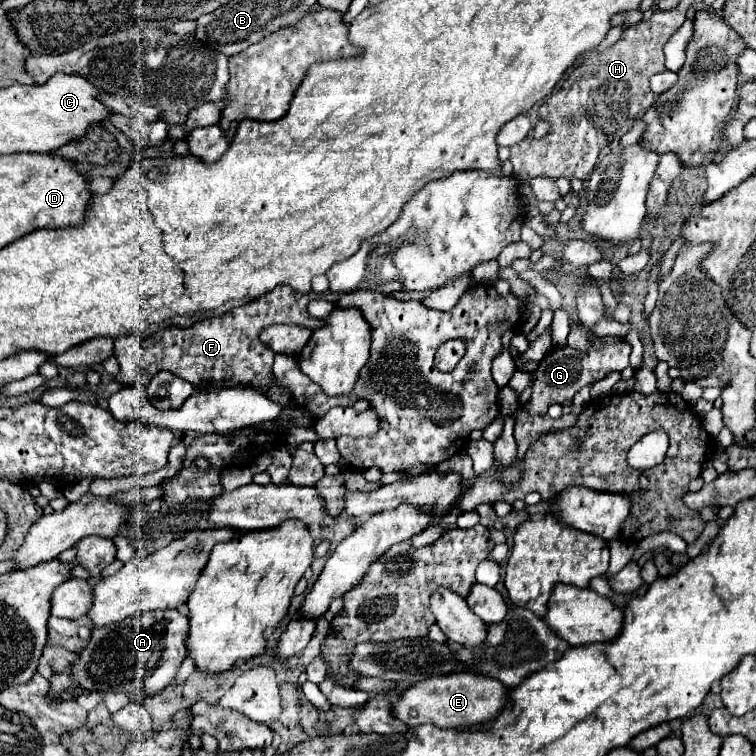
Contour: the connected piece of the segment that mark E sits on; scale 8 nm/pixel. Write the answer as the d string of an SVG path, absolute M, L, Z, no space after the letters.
M460 671L448 675L434 675L404 689L396 701L396 707L392 707L392 717L400 719L408 727L418 727L424 723L446 729L470 727L486 723L486 719L496 719L504 703L508 703L508 687L504 687L500 681L486 675Z

